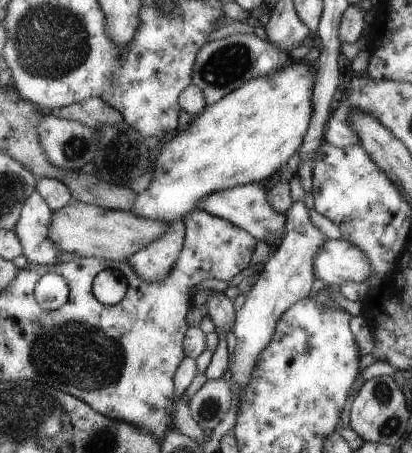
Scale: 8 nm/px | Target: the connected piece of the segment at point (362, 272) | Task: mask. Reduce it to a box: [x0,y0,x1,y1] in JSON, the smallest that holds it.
[313,239,373,288]

